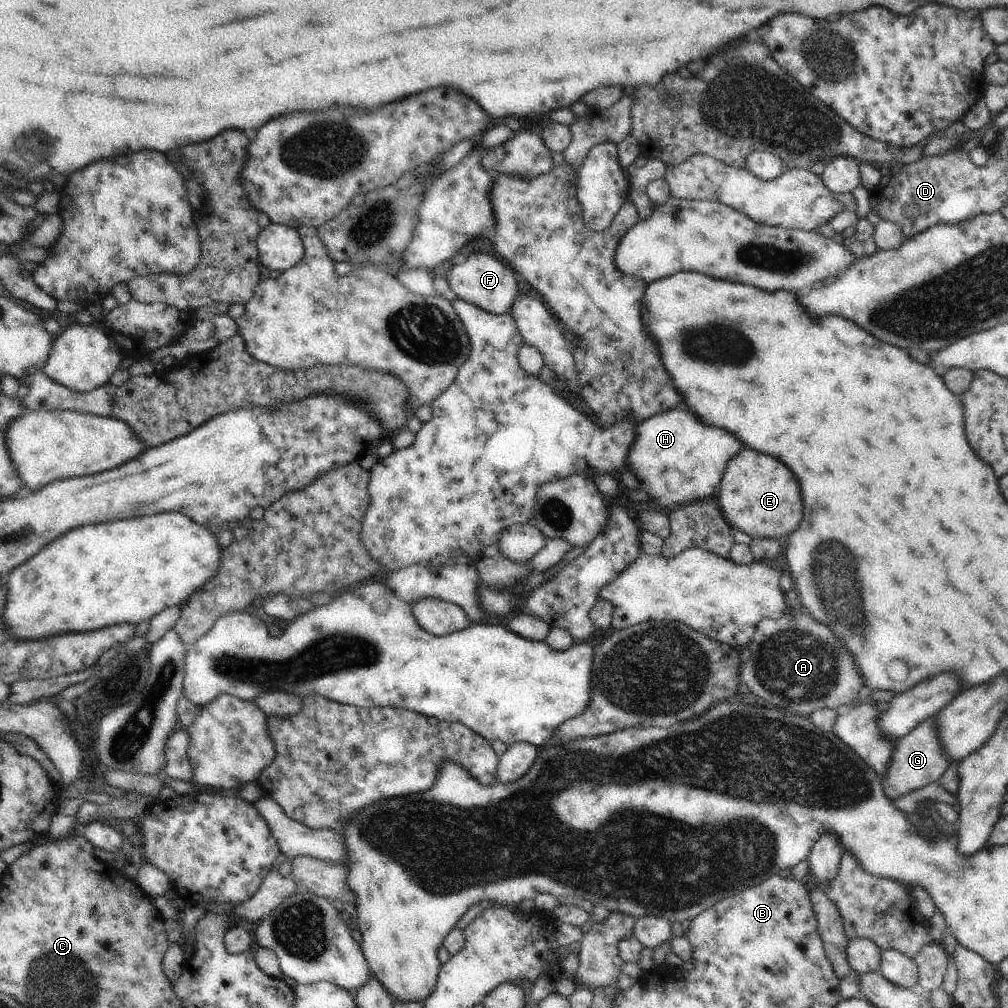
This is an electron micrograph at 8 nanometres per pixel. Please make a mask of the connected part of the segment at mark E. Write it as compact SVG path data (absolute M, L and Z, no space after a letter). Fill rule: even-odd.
M742 450L728 462L717 492L721 514L731 528L738 528L753 538L785 541L802 520L800 486L794 474L776 458L752 450Z

